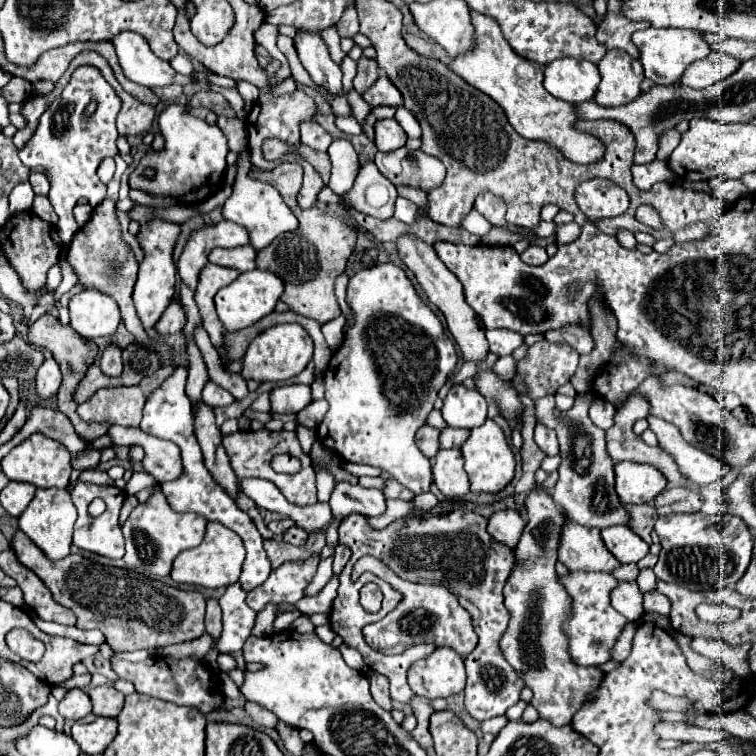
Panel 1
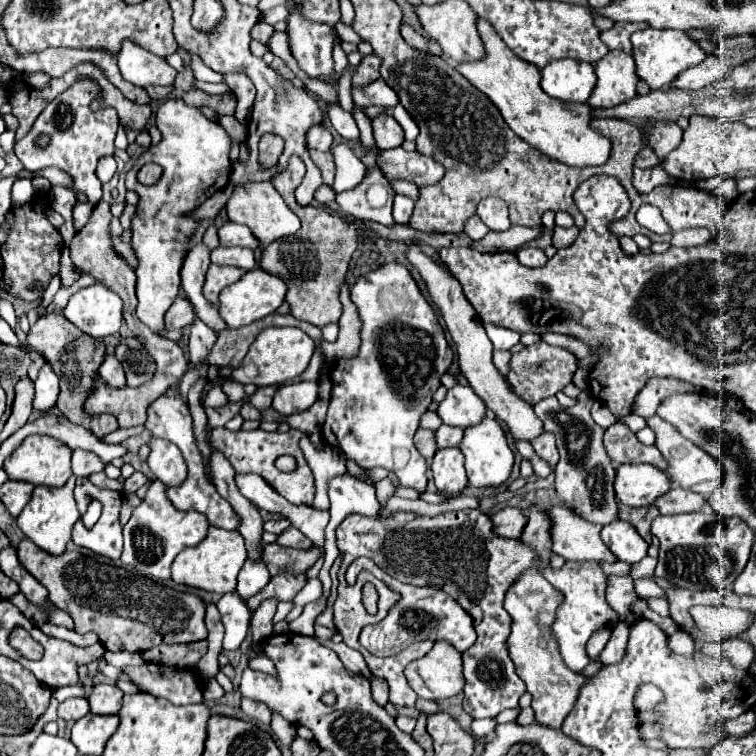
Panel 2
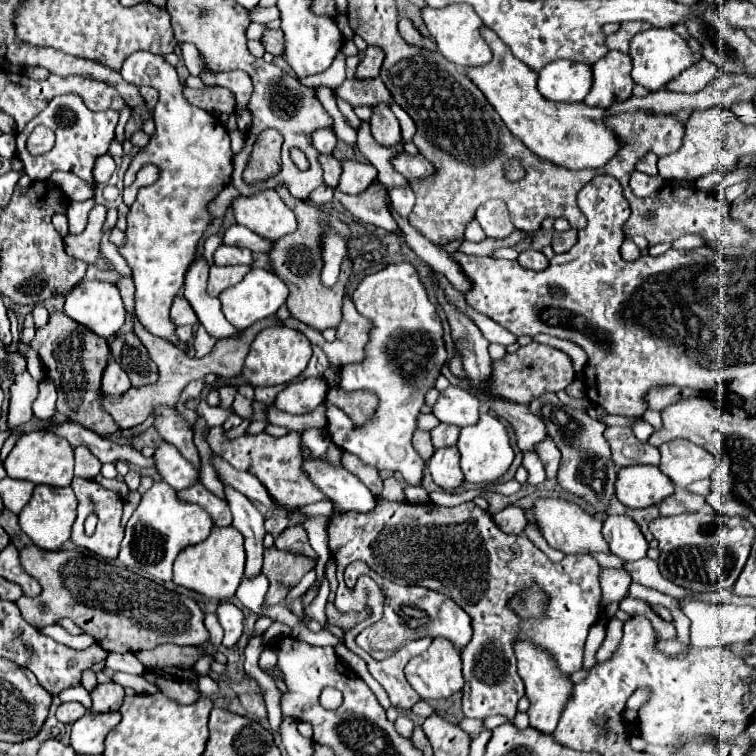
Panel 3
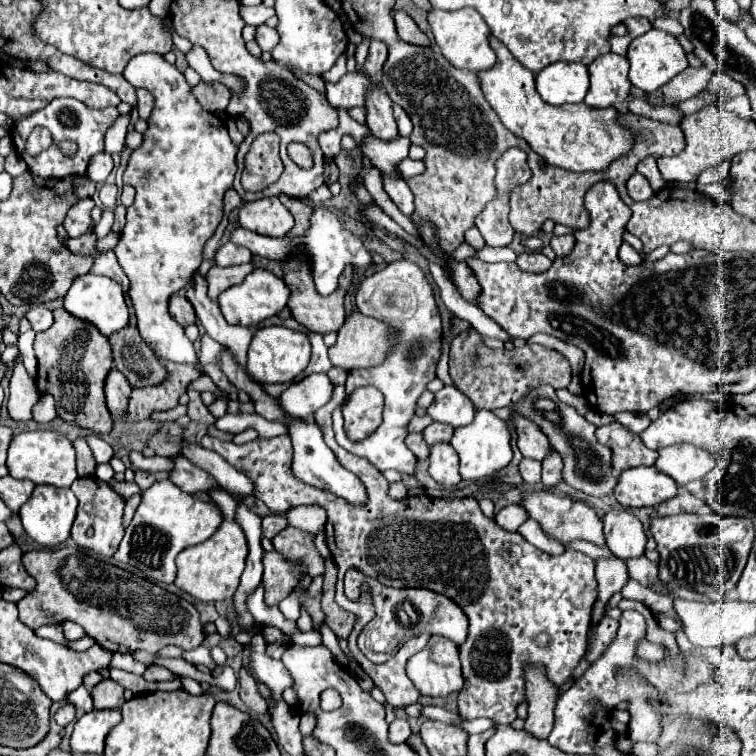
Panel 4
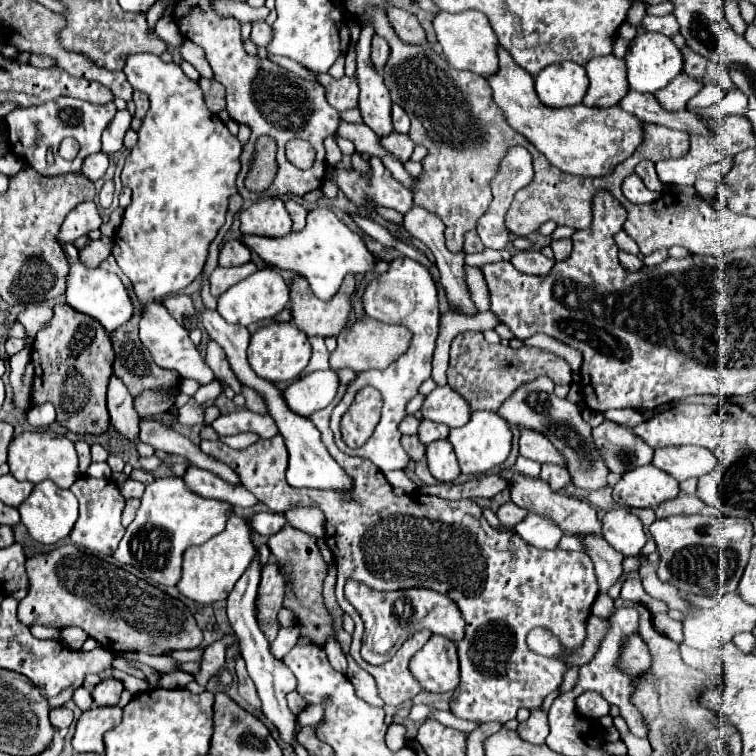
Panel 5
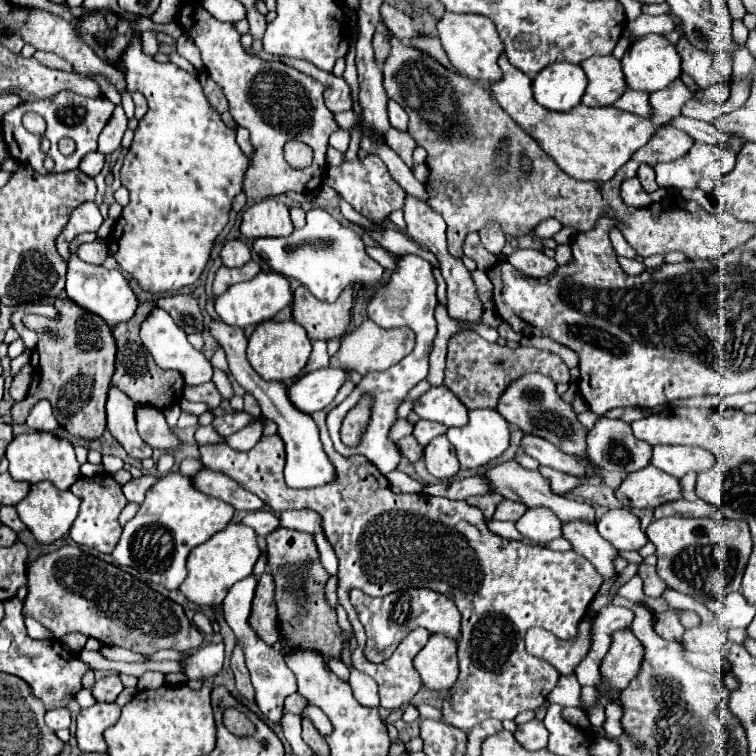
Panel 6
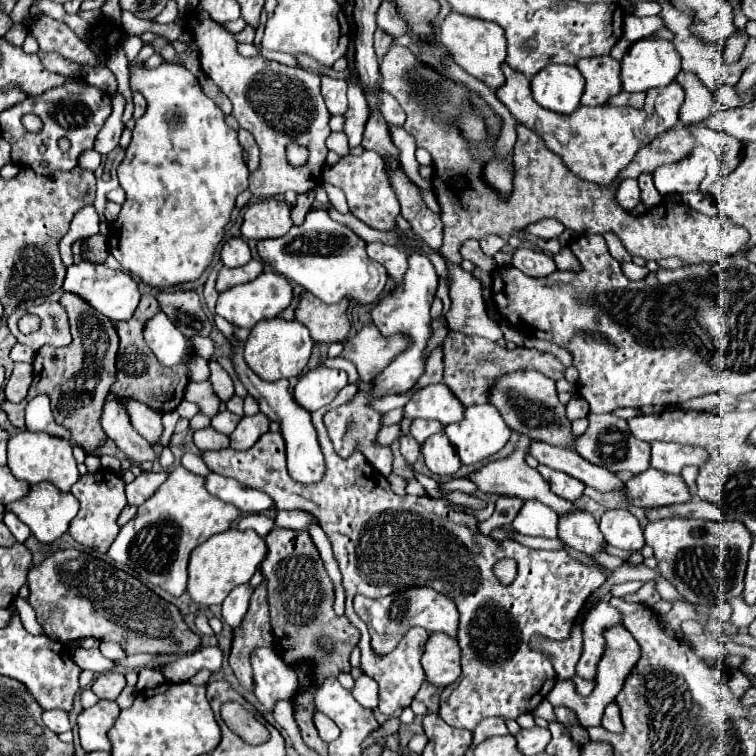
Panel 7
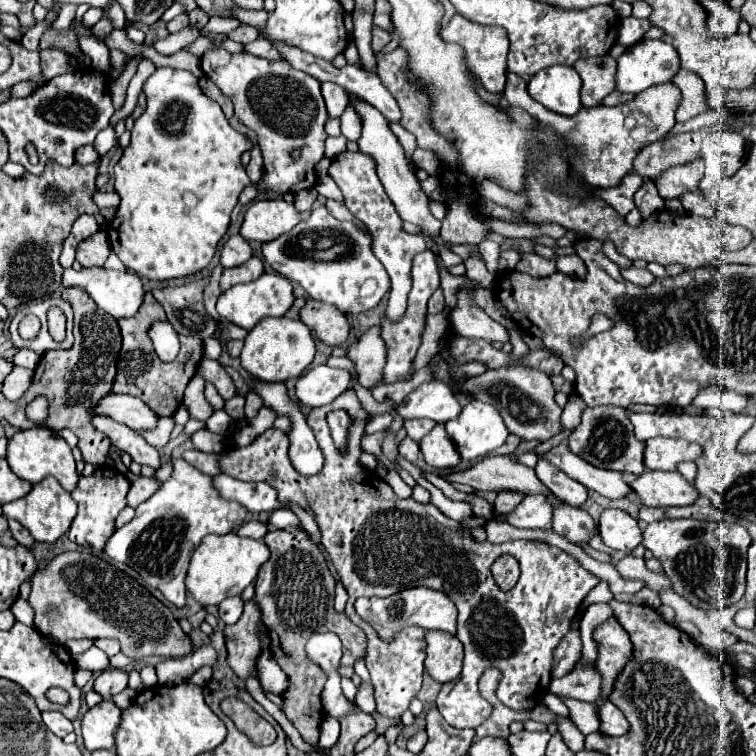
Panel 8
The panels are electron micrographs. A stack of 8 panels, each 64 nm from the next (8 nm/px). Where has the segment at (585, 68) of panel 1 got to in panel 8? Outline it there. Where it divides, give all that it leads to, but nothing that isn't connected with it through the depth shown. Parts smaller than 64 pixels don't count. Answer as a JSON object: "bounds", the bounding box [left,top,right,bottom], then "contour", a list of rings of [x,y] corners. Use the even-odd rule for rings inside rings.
{"bounds":[528,66,582,116],"contour":[[[550,66],[540,70],[528,82],[530,96],[548,110],[574,116],[580,110],[582,80],[572,66]]]}

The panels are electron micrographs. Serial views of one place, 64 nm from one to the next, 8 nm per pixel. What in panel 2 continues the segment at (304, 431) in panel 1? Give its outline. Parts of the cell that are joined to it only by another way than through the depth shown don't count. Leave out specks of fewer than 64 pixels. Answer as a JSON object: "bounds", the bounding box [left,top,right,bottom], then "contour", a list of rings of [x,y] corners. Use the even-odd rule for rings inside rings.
{"bounds":[300,434,346,508],"contour":[[[304,434],[300,440],[300,450],[306,456],[308,466],[312,468],[312,474],[316,478],[316,498],[314,498],[314,508],[328,508],[328,496],[326,496],[326,482],[330,482],[330,476],[338,476],[346,472],[346,456],[340,450],[324,448],[318,452],[310,444],[310,436]]]}

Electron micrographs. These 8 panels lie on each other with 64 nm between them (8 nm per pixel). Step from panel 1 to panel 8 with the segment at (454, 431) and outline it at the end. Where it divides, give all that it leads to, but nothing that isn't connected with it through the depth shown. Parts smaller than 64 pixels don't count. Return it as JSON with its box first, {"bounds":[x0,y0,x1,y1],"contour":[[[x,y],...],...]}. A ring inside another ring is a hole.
{"bounds":[404,420,436,442],"contour":[[[406,420],[404,422],[404,428],[406,428],[408,436],[416,442],[420,442],[434,426],[436,426],[434,420]]]}

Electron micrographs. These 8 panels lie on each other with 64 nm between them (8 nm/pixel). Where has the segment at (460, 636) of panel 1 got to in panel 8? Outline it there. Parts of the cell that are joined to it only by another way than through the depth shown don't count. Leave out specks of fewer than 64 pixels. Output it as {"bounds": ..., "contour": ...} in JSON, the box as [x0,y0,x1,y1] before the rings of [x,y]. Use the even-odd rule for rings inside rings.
{"bounds":[354,588,456,642],"contour":[[[408,588],[388,598],[358,598],[354,608],[356,614],[362,620],[366,620],[376,630],[378,638],[384,642],[392,642],[394,636],[408,626],[420,626],[426,630],[442,630],[448,634],[456,634],[454,602],[444,592],[436,592],[430,588]]]}

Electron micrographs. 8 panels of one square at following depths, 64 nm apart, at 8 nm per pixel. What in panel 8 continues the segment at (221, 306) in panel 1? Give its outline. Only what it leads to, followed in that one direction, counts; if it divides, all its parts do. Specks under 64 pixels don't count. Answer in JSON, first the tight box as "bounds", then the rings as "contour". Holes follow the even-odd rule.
{"bounds":[216,274,294,330],"contour":[[[262,274],[258,280],[248,282],[248,284],[238,284],[232,286],[230,290],[222,292],[216,304],[216,310],[220,314],[220,318],[224,318],[226,322],[232,322],[240,328],[252,330],[256,326],[256,322],[260,322],[266,316],[284,316],[286,310],[292,306],[294,302],[294,294],[292,294],[292,284],[280,276],[280,274]]]}

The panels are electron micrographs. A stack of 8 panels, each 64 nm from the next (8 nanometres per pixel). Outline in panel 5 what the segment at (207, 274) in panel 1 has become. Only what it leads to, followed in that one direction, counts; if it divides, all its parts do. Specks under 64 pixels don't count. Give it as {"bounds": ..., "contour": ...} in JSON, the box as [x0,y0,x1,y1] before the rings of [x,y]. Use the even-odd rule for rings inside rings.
{"bounds":[210,262,258,296],"contour":[[[248,262],[244,266],[234,266],[234,268],[224,268],[224,266],[218,266],[214,268],[214,272],[210,274],[210,294],[212,296],[220,296],[222,292],[226,292],[230,286],[238,284],[240,280],[248,278],[250,274],[254,274],[258,268]]]}

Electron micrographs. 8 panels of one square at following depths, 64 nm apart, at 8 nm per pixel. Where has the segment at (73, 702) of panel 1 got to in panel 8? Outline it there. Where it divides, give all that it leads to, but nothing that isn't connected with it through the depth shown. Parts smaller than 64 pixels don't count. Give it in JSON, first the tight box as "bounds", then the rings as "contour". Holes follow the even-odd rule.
{"bounds":[42,712,74,738],"contour":[[[42,712],[42,720],[58,738],[64,738],[68,732],[74,730],[72,722],[62,712]]]}

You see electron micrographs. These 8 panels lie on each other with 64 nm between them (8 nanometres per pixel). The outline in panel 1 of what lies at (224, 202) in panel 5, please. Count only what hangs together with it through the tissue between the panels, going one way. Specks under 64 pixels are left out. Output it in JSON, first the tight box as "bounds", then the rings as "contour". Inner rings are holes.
{"bounds":[112,32,226,328],"contour":[[[120,32],[114,36],[112,44],[116,48],[124,74],[136,84],[154,88],[170,86],[170,82],[178,86],[194,86],[198,82],[196,76],[178,74],[166,60],[154,56],[146,40],[142,40],[142,36],[136,32]],[[170,104],[158,118],[162,136],[166,138],[166,150],[148,152],[136,170],[130,174],[130,186],[142,188],[152,194],[176,196],[180,204],[198,204],[220,188],[220,178],[226,168],[226,136],[218,126],[208,126],[204,120],[186,114],[186,106]],[[152,168],[154,176],[146,178],[144,170]],[[206,186],[206,192],[200,192]],[[152,220],[146,226],[140,226],[138,242],[144,248],[144,260],[140,262],[138,270],[138,282],[134,286],[134,306],[138,312],[138,318],[142,320],[144,328],[154,328],[158,318],[164,314],[164,310],[170,304],[170,298],[176,292],[176,266],[172,262],[172,250],[178,238],[178,224],[168,224],[164,220]]]}

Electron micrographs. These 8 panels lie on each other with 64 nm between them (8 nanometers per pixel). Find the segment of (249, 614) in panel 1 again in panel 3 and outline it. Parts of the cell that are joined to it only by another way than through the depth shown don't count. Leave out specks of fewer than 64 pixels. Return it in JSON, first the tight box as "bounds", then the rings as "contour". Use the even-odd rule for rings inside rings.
{"bounds":[218,602,244,648],"contour":[[[220,602],[218,604],[218,614],[220,614],[220,624],[224,628],[222,645],[226,648],[234,648],[242,636],[244,628],[244,612],[232,604],[232,602]]]}

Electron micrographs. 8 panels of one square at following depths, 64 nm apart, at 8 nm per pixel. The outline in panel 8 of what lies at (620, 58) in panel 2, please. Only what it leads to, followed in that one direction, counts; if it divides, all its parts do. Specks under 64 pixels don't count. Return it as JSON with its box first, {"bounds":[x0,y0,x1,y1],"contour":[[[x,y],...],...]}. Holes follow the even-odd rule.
{"bounds":[574,54,618,106],"contour":[[[610,54],[598,58],[580,58],[574,68],[582,78],[580,94],[584,106],[598,106],[610,92],[616,90],[614,72],[618,62]]]}

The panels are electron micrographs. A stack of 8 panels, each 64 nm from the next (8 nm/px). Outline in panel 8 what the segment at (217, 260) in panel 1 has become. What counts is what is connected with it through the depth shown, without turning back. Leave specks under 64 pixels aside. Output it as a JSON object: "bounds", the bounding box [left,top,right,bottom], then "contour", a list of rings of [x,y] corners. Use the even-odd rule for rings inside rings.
{"bounds":[220,236,252,268],"contour":[[[230,236],[224,242],[220,256],[222,256],[220,262],[224,268],[234,268],[234,266],[240,266],[252,258],[252,248],[242,236]]]}

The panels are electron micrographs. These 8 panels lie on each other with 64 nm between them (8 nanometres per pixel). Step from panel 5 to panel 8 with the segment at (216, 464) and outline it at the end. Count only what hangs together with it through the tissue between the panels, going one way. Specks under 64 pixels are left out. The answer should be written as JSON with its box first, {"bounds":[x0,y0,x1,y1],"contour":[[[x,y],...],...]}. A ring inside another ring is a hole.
{"bounds":[96,394,158,430],"contour":[[[108,394],[96,406],[96,414],[112,416],[116,422],[130,426],[132,430],[154,430],[158,416],[138,398]]]}

